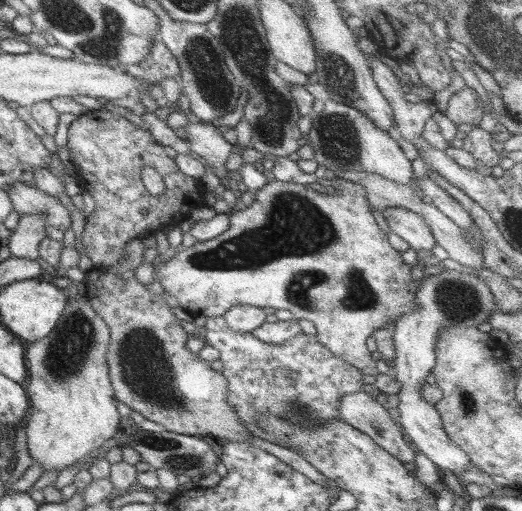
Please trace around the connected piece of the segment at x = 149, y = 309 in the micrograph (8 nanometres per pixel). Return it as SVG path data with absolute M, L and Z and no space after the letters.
M140 237L133 238L124 248L124 258L120 264L114 264L110 268L94 267L85 276L88 302L110 332L106 359L114 398L140 412L146 420L162 424L167 431L212 441L247 442L253 445L251 438L254 435L246 430L234 408L228 404L225 377L185 347L190 336L183 330L181 321L173 314L172 308L167 305L166 296L154 294L148 284L142 284L136 278L136 268L144 263L145 250L145 243L142 243Z

